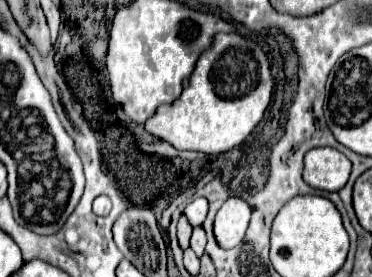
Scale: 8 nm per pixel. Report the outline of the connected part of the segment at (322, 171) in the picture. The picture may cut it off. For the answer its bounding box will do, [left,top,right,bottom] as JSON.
[304,147,350,191]

